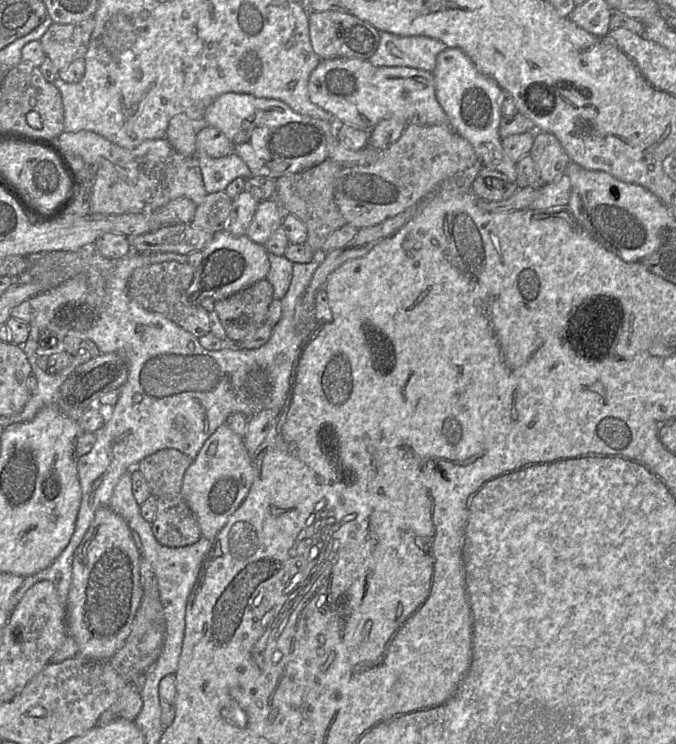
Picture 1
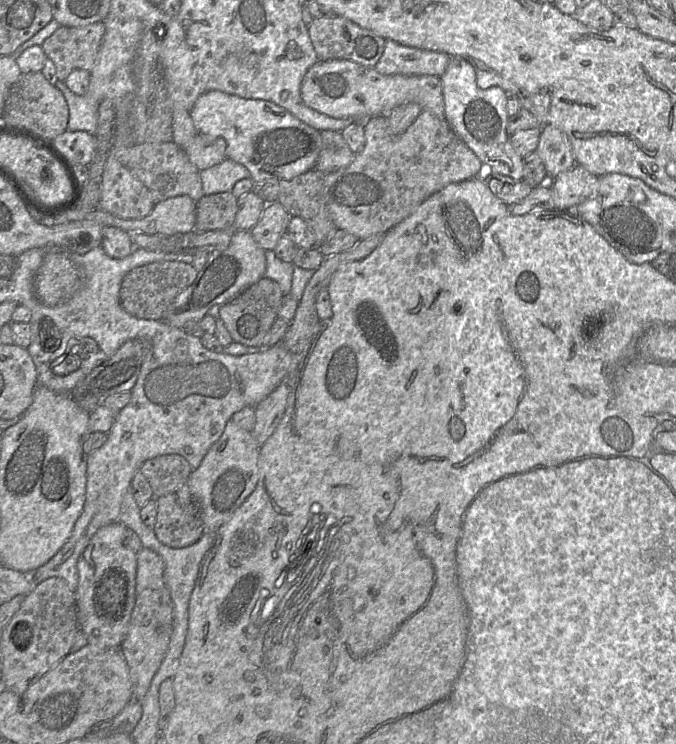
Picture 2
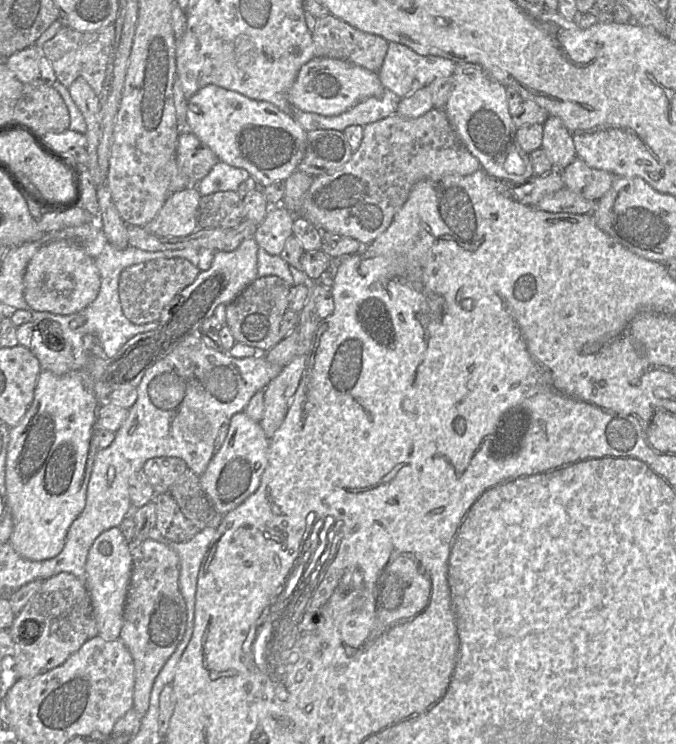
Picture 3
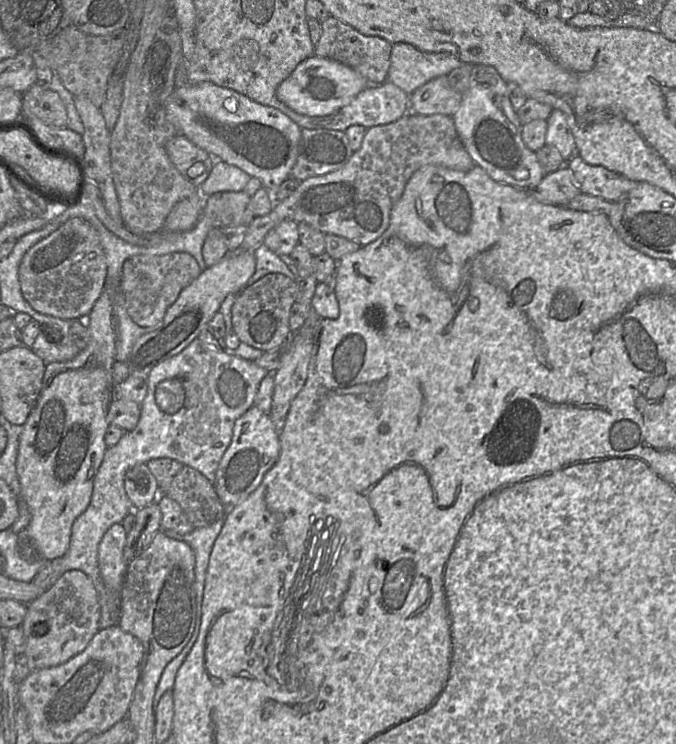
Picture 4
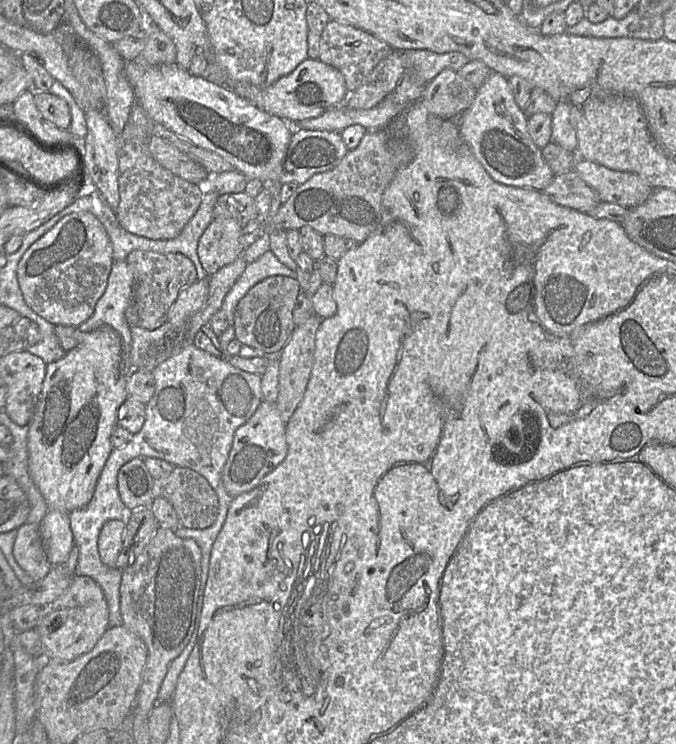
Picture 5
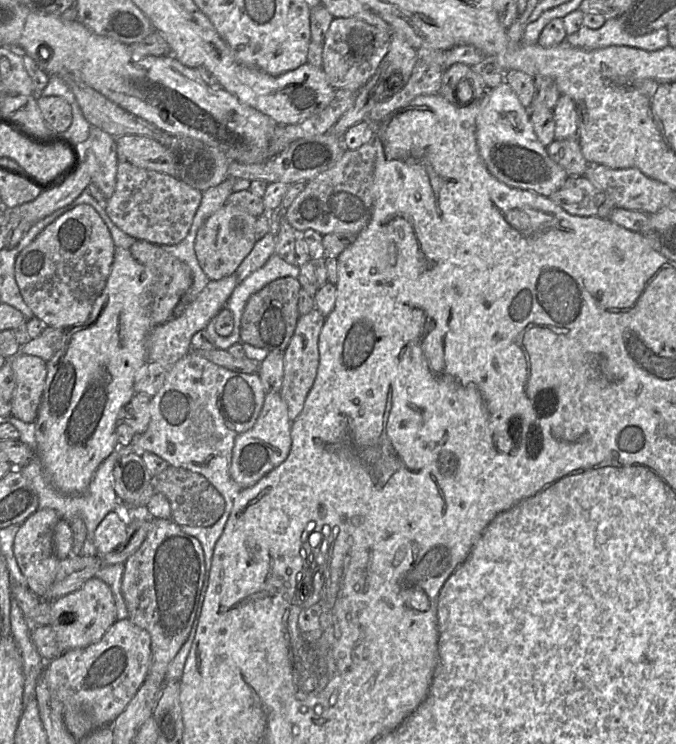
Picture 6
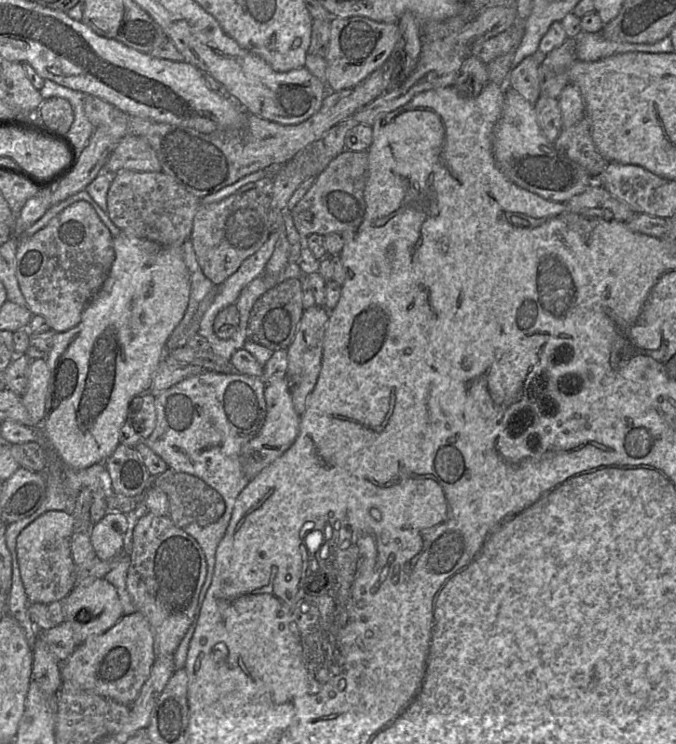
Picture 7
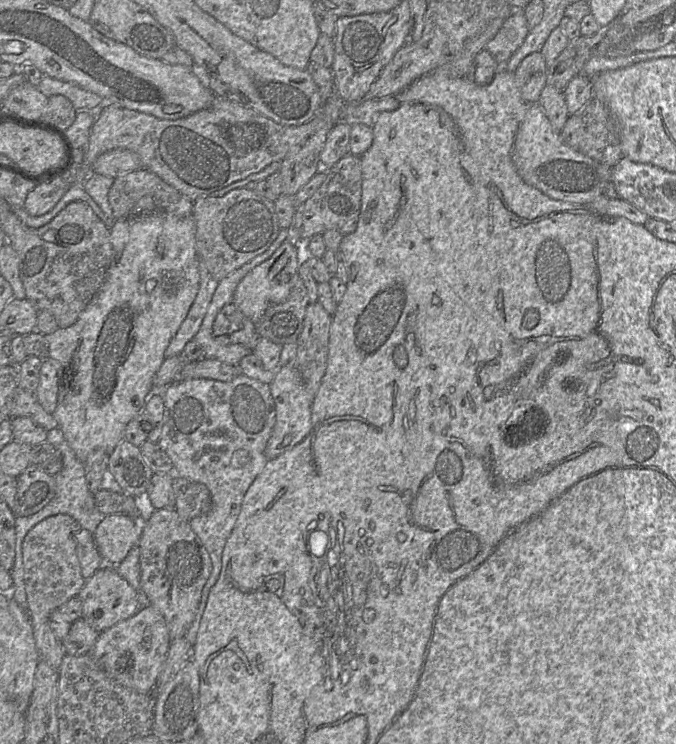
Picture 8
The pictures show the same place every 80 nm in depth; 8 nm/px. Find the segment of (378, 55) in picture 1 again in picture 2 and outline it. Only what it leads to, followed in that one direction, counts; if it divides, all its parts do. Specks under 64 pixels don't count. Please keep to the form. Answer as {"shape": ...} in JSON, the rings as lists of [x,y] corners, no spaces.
{"shape":[[[386,39],[382,56],[374,66],[383,75],[441,76],[450,56],[444,52],[424,50]]]}

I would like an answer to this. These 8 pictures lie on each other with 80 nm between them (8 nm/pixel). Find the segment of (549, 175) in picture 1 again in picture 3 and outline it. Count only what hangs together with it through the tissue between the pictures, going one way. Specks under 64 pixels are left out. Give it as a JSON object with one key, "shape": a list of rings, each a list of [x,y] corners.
{"shape":[[[548,116],[544,122],[541,148],[556,170],[564,169],[577,157],[572,136],[555,116]]]}

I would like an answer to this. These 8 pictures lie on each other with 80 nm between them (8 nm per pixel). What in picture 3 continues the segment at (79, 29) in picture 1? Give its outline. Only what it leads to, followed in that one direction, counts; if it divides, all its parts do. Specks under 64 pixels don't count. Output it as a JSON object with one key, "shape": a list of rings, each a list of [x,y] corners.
{"shape":[[[114,23],[94,31],[78,31],[63,25],[50,40],[44,43],[41,52],[50,61],[57,80],[66,88],[76,78],[82,77],[96,95],[100,96],[107,69],[112,59],[114,38]]]}

